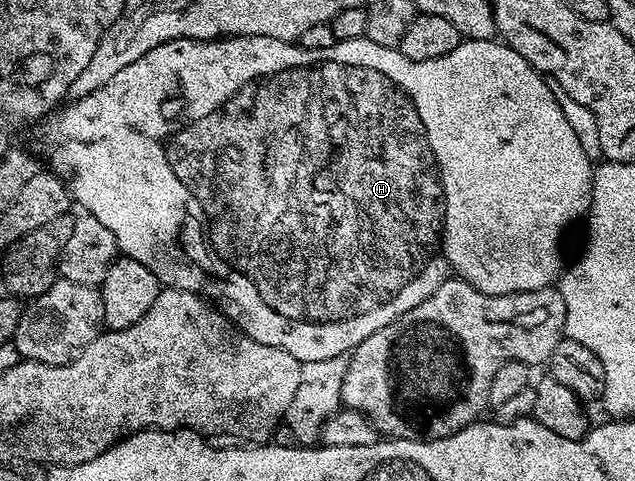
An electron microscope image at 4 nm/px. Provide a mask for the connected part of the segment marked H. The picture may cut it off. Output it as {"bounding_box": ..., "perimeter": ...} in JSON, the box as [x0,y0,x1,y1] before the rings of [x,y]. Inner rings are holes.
{"bounding_box":[41,36,594,364],"perimeter":[[[231,36],[220,40],[172,40],[163,42],[163,46],[155,46],[155,50],[147,50],[143,58],[135,58],[131,66],[123,66],[115,78],[108,80],[99,90],[91,90],[91,94],[78,96],[70,99],[60,111],[54,110],[44,117],[41,128],[41,148],[49,159],[48,167],[58,176],[67,178],[70,197],[82,204],[84,211],[90,216],[99,218],[111,234],[115,234],[115,242],[118,249],[132,260],[143,262],[157,275],[162,285],[182,288],[188,292],[194,292],[196,296],[203,296],[220,308],[221,313],[227,319],[236,324],[241,331],[246,332],[255,342],[263,342],[263,346],[275,346],[279,350],[287,350],[296,360],[302,364],[307,362],[323,362],[323,358],[335,358],[352,353],[375,330],[383,330],[387,322],[407,314],[423,298],[435,294],[435,290],[441,285],[443,273],[441,273],[441,248],[445,251],[445,260],[454,268],[460,279],[466,280],[471,286],[475,286],[484,296],[502,296],[503,294],[515,294],[516,292],[534,292],[540,288],[550,287],[560,277],[563,271],[561,264],[561,235],[565,227],[572,220],[577,220],[586,215],[589,203],[593,200],[593,169],[594,161],[583,152],[578,138],[571,130],[567,117],[563,114],[563,106],[558,93],[551,87],[550,81],[546,79],[537,69],[532,68],[527,58],[520,56],[515,50],[511,50],[508,44],[500,39],[492,40],[466,40],[462,39],[451,54],[443,54],[443,58],[431,58],[431,62],[411,62],[397,48],[379,46],[367,38],[359,40],[339,40],[332,44],[327,50],[307,50],[300,43],[287,40],[276,40],[266,36]],[[441,188],[445,191],[445,233],[441,236]]]}

